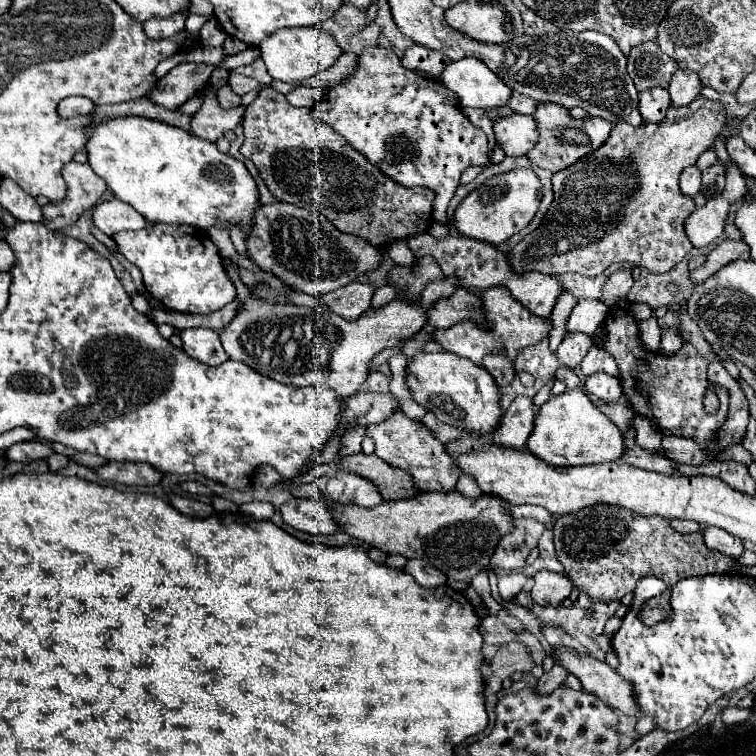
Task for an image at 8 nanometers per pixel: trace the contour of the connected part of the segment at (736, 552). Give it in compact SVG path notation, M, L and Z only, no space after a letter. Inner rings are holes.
M707 527L703 531L703 541L709 549L715 549L715 551L721 551L723 555L729 555L729 557L739 557L743 553L743 543L741 539L733 537L731 533L719 529L719 527Z

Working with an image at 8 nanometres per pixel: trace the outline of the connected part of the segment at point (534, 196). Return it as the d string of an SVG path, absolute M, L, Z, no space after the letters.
M515 169L487 179L481 187L477 187L455 211L455 227L461 235L479 239L491 245L505 243L511 235L523 231L529 221L535 217L539 203L543 199L541 181L533 173L533 169Z

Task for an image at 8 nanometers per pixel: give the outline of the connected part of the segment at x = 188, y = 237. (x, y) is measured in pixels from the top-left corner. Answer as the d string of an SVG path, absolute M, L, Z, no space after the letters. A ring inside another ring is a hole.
M155 223L143 231L117 233L115 243L119 251L141 269L147 291L173 311L213 313L235 299L235 287L227 277L221 255L203 229Z

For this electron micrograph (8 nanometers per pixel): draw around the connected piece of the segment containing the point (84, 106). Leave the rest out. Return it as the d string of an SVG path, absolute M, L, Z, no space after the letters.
M67 97L59 103L59 115L69 119L69 117L79 117L79 115L91 115L95 109L95 103L87 97Z

